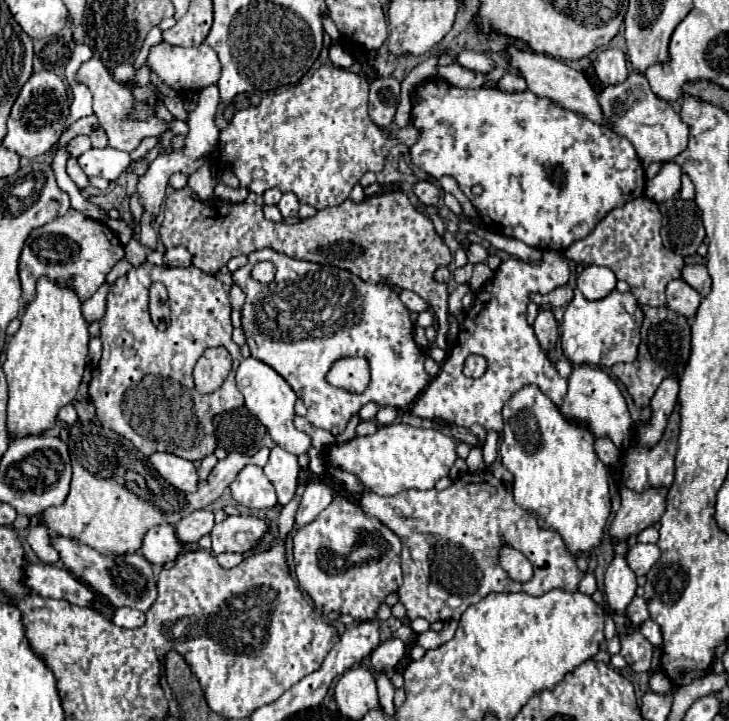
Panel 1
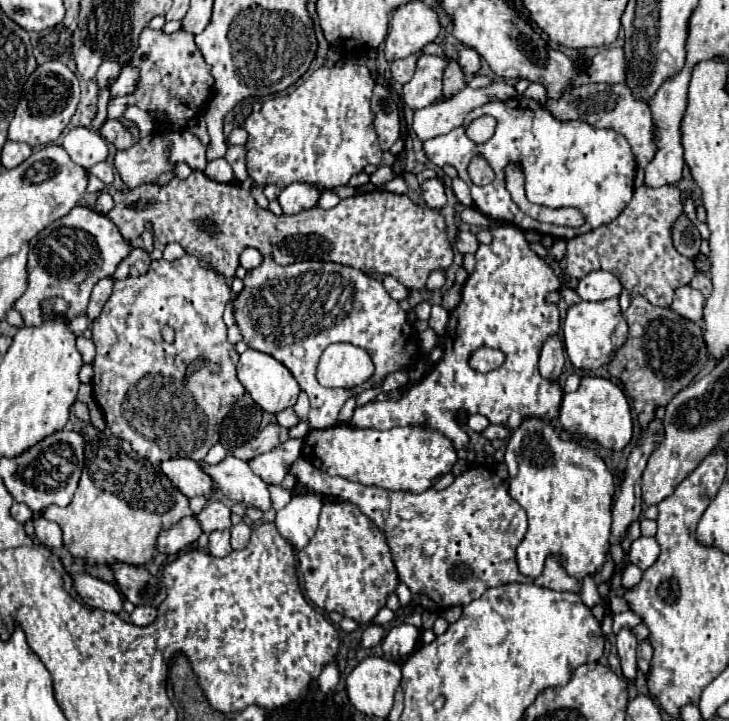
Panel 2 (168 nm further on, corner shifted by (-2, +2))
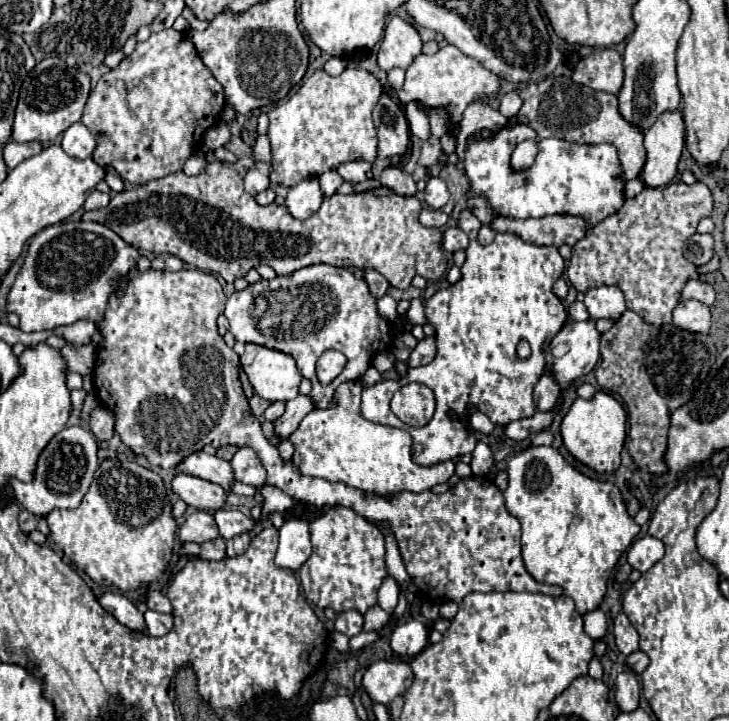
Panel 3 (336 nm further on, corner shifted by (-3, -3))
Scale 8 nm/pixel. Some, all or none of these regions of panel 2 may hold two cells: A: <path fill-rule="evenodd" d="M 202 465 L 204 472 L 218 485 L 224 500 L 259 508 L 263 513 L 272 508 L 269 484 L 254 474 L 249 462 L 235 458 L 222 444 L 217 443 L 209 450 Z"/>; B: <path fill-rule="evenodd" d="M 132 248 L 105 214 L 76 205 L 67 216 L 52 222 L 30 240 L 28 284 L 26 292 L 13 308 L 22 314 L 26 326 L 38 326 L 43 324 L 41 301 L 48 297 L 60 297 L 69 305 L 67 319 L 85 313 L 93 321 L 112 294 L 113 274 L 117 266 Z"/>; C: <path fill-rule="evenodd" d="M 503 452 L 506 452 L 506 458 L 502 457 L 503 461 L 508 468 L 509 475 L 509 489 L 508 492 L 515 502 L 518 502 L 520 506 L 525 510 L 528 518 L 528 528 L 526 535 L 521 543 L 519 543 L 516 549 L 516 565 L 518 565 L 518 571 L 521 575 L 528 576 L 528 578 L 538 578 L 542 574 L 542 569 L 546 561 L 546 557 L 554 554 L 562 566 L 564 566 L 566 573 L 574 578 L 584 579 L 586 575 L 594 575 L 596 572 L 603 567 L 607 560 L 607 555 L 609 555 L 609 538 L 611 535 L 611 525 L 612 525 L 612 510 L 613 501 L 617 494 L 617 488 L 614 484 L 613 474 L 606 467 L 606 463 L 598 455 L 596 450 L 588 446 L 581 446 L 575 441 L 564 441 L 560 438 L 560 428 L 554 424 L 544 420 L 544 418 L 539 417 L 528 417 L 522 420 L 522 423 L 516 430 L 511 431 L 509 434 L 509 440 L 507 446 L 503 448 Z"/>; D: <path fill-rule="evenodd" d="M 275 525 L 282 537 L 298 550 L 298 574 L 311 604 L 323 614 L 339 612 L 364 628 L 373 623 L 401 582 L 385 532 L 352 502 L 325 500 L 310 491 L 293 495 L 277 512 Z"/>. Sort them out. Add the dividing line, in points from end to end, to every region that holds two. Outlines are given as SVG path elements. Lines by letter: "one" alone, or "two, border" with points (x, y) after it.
A: two, border (229, 453), (213, 465), (204, 462)
B: two, border (112, 277), (102, 277), (92, 287), (85, 312)
C: one
D: two, border (324, 499), (313, 535), (298, 550)

